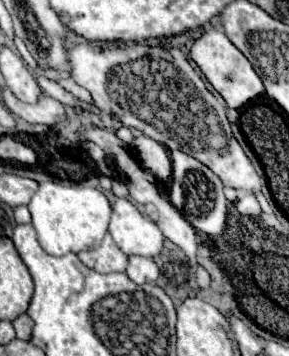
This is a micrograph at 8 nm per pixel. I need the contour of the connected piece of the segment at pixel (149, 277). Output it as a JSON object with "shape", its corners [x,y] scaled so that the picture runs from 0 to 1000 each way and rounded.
{"shape":[[[457,716],[436,767],[443,767],[443,778],[450,778],[464,795],[498,801],[498,795],[540,795],[540,784],[547,784],[547,772],[554,772],[554,756],[547,756],[547,744],[540,744],[519,722]]]}

